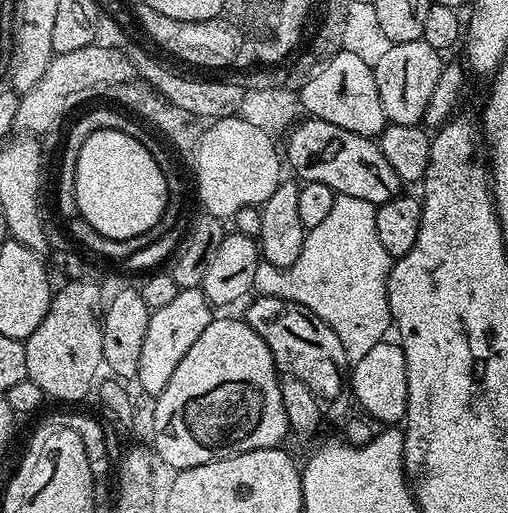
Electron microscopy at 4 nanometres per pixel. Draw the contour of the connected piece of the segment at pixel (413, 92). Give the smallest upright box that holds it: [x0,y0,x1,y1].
[373,41,443,125]

